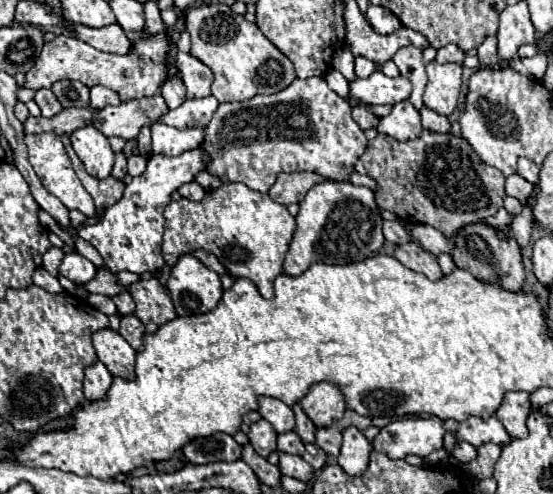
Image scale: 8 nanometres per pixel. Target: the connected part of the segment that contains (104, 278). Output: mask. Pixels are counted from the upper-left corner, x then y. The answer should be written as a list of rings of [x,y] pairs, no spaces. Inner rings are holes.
[[[108,267],[98,269],[94,281],[88,281],[86,285],[83,285],[83,289],[88,293],[100,293],[100,295],[108,295],[108,297],[116,297],[118,293],[126,291],[126,287],[118,283],[116,275]]]

